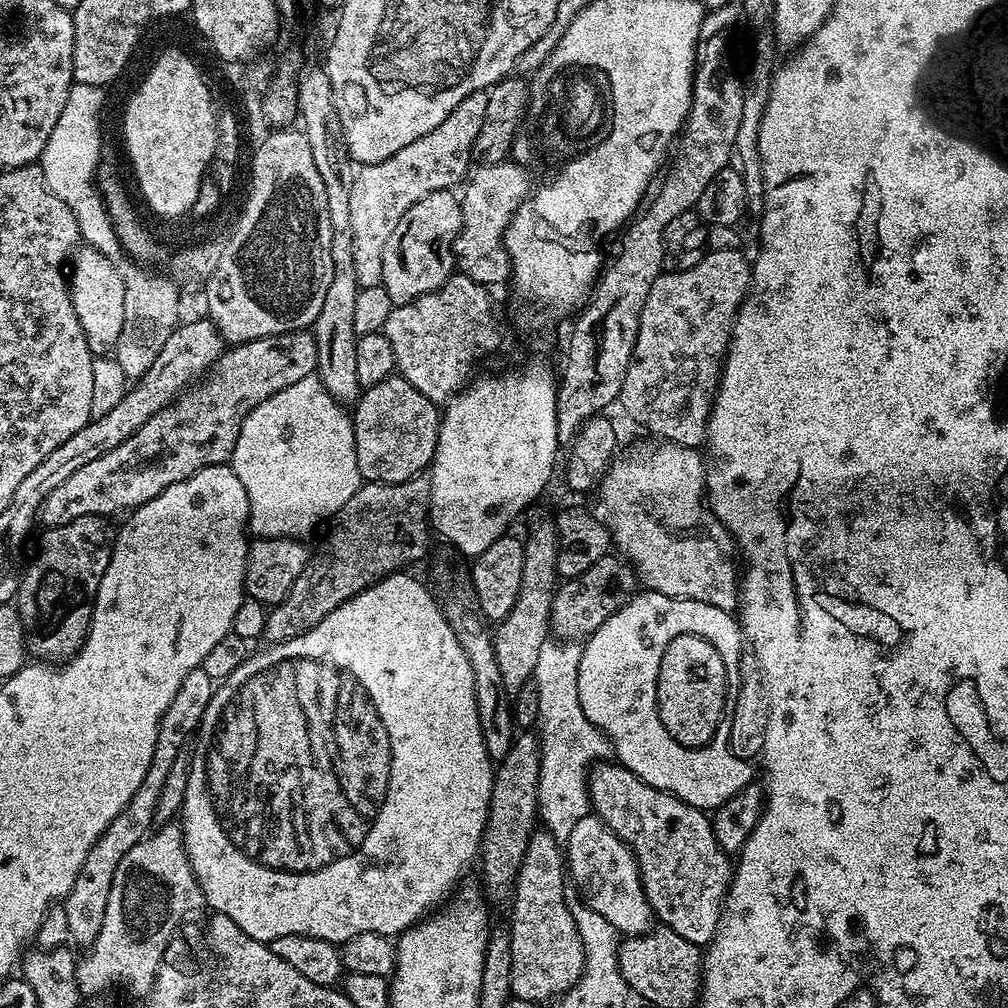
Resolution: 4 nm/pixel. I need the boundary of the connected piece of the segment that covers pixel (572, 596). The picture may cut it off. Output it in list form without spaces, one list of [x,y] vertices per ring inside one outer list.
[[[616,554],[601,558],[590,570],[565,579],[554,594],[550,632],[553,637],[563,638],[568,642],[580,642],[592,636],[631,598],[638,588],[638,577],[635,568],[627,560]]]

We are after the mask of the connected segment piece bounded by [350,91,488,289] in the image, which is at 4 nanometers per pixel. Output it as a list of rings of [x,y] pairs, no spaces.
[[[487,91],[470,94],[454,106],[450,118],[446,118],[442,126],[434,126],[430,134],[422,134],[422,138],[410,142],[410,146],[402,146],[398,154],[390,154],[390,158],[377,164],[363,165],[355,173],[354,186],[350,186],[350,226],[354,270],[361,289],[380,284],[382,250],[390,234],[394,234],[402,214],[426,198],[426,194],[455,189],[455,184],[459,185],[469,175],[468,163],[474,160],[472,147],[478,130],[482,130],[487,105]]]

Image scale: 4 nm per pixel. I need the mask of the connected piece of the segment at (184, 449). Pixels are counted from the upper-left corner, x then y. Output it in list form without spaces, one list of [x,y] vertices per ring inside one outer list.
[[[308,330],[274,334],[270,338],[258,338],[229,347],[199,382],[181,392],[173,403],[158,410],[158,414],[150,417],[137,432],[130,434],[130,438],[126,438],[122,446],[114,446],[110,454],[94,458],[94,462],[82,466],[82,470],[70,474],[70,478],[66,478],[62,486],[57,486],[50,498],[46,498],[46,502],[40,507],[39,523],[44,524],[45,529],[57,528],[66,522],[74,522],[74,518],[108,518],[111,512],[120,512],[123,508],[135,510],[158,498],[162,490],[198,474],[204,468],[228,464],[238,442],[242,422],[248,417],[250,410],[266,402],[266,398],[278,394],[278,390],[286,390],[286,386],[294,386],[294,382],[302,382],[302,378],[313,375],[317,358],[316,339]]]

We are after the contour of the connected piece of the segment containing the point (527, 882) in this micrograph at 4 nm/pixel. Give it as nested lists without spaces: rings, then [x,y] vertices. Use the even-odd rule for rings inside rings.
[[[547,830],[532,833],[526,846],[526,858],[518,870],[516,890],[510,901],[510,966],[512,996],[517,1000],[543,1002],[551,996],[560,998],[575,986],[584,974],[583,940],[564,898],[566,856],[561,845]]]

